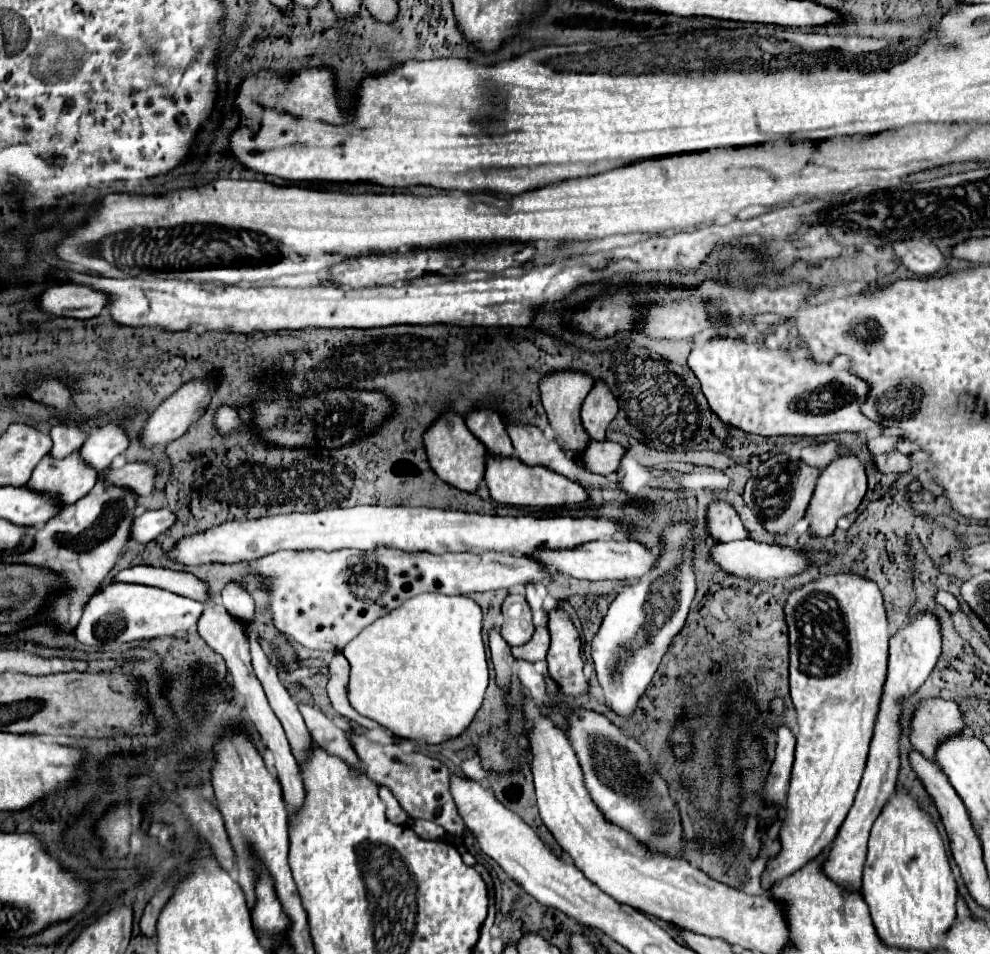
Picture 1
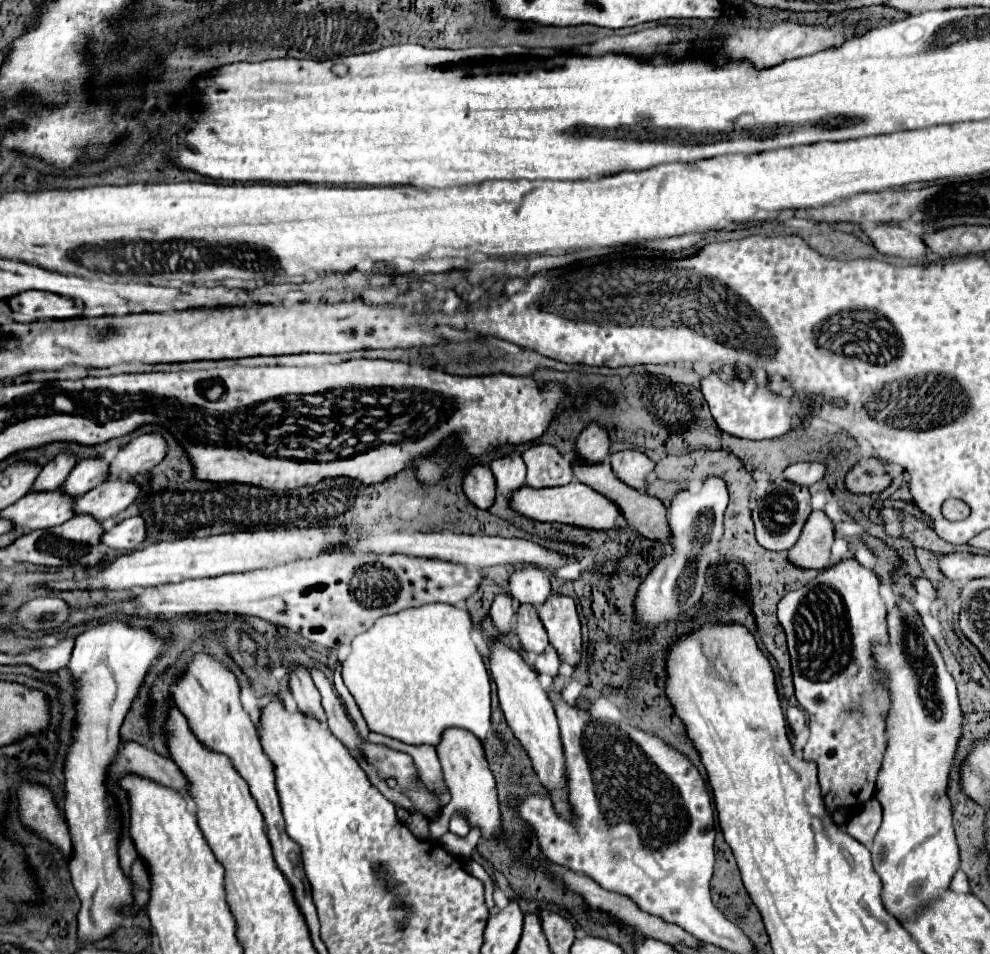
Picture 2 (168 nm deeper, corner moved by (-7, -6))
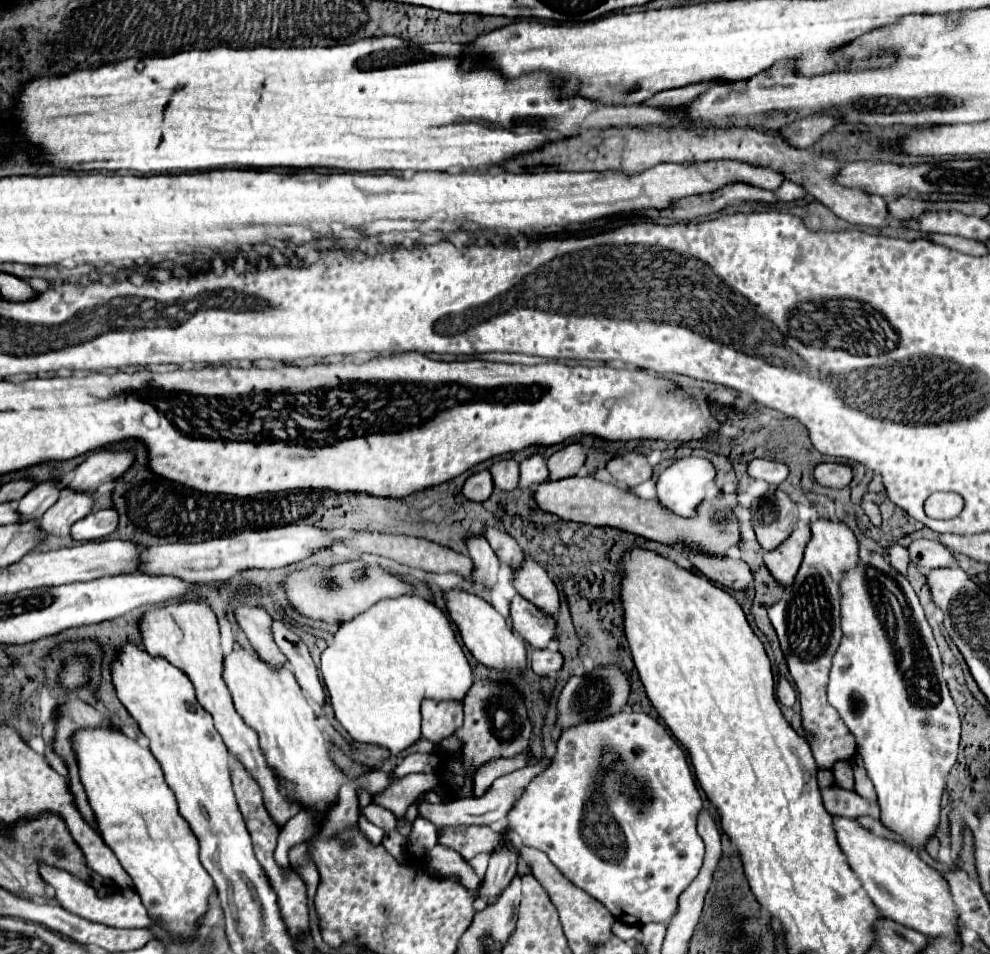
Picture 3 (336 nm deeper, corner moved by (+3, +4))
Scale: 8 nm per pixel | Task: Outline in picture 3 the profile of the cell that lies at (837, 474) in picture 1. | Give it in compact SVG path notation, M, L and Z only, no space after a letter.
M799 522L795 532L777 550L767 552L763 556L763 562L769 570L769 574L783 588L789 588L793 584L795 574L801 566L801 558L803 558L807 540L809 540L809 526L807 526L807 522Z

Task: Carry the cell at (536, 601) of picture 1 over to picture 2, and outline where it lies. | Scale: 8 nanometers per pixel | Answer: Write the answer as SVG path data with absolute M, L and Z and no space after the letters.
M523 568L511 574L509 578L509 592L521 604L541 606L551 596L551 582L547 572L541 568Z

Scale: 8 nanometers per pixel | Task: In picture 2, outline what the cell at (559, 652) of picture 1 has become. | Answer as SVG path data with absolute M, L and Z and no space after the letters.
M551 596L547 600L547 604L539 606L539 618L549 634L549 644L557 650L559 658L567 664L571 664L573 668L581 662L581 624L577 618L577 610L575 610L575 602L569 596Z

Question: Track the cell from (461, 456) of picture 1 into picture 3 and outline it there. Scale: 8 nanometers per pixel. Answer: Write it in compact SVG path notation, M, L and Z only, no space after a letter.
M477 472L467 478L463 486L463 494L473 502L485 502L493 492L493 478L489 472Z

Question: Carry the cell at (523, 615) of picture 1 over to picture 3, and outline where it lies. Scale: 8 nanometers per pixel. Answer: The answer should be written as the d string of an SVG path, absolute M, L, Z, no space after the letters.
M519 594L511 602L511 620L515 632L521 638L525 638L533 648L543 650L555 638L555 628L557 628L555 618L539 610L535 604L531 604Z

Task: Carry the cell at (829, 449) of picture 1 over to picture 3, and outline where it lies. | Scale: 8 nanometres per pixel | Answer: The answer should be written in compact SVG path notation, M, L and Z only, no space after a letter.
M751 460L749 466L747 466L747 474L751 478L759 478L759 480L765 480L769 484L781 484L787 474L789 474L789 468L781 462L775 462L775 460Z

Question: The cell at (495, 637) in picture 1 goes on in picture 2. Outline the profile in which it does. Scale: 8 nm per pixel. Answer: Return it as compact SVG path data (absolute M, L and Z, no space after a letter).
M499 594L491 604L491 620L493 620L493 626L497 628L501 638L507 638L511 634L513 614L515 614L513 600L509 596L505 596L505 594Z

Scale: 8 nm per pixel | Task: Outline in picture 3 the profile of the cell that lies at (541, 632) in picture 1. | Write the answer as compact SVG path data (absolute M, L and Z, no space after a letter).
M537 650L531 654L531 670L539 676L551 676L563 666L563 656L551 650Z

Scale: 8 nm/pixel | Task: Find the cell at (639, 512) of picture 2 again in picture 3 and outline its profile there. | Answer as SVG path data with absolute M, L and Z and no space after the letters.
M685 550L685 556L693 562L693 566L703 572L709 580L723 584L733 590L747 590L753 582L753 574L743 560L737 558L709 558L699 552Z

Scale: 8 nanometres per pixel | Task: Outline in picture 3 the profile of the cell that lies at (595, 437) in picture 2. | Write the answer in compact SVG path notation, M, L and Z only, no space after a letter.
M569 444L563 450L557 450L549 460L549 480L561 480L569 476L577 476L585 464L585 454L581 444Z

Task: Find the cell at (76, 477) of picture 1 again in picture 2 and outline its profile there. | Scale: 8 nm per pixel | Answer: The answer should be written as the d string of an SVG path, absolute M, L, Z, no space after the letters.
M63 488L49 492L29 492L17 504L1 512L21 530L51 528L67 522L75 514L75 498L67 496Z

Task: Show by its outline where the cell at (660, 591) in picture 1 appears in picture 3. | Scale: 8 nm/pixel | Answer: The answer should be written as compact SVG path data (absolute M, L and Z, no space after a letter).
M687 456L681 460L675 460L659 478L657 478L657 498L659 502L681 516L693 516L699 502L705 498L705 484L715 478L715 468L707 458L699 456Z

